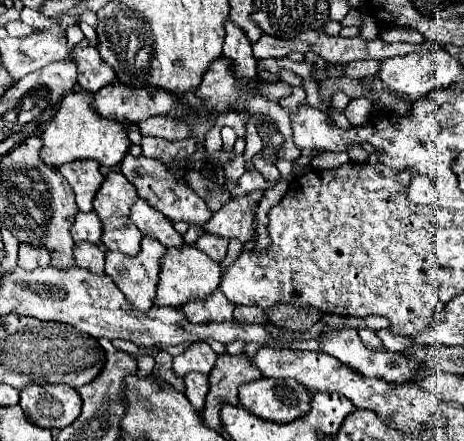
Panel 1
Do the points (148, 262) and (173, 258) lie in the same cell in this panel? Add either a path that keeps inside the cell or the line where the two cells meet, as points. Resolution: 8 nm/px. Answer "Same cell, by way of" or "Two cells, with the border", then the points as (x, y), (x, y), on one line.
Two cells, with the border (153, 305), (156, 296), (156, 287), (159, 281), (158, 275), (160, 274), (160, 257), (162, 257), (162, 255), (166, 252), (167, 248)

